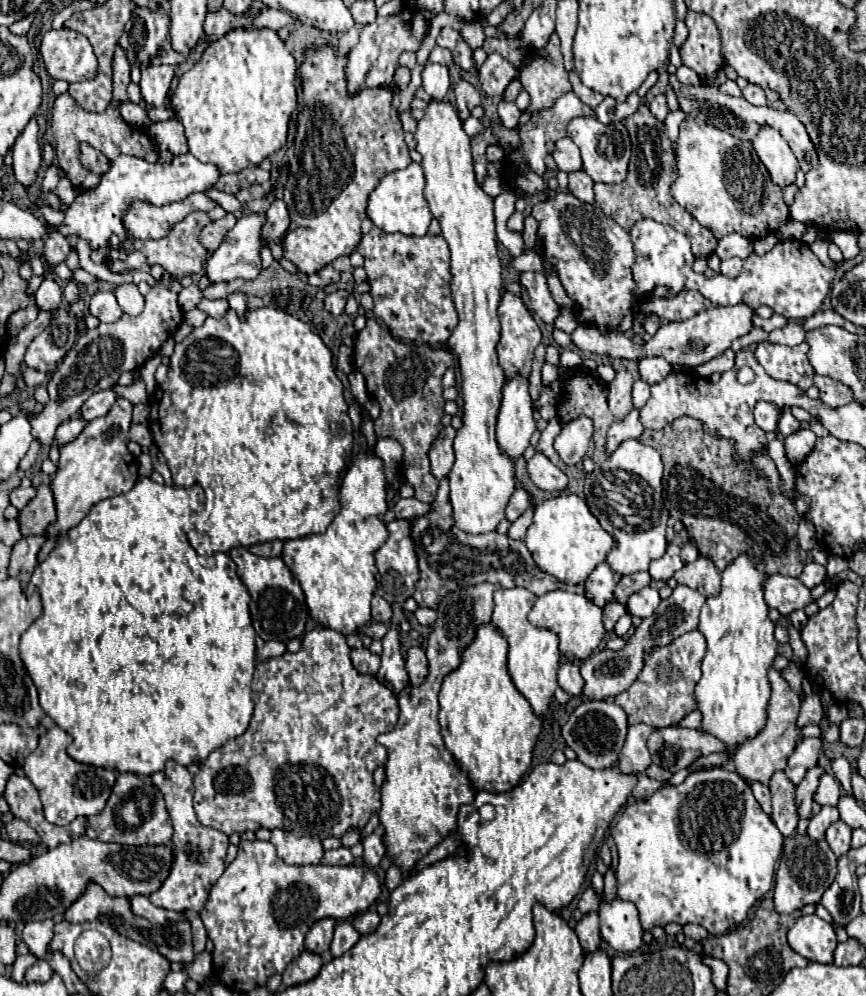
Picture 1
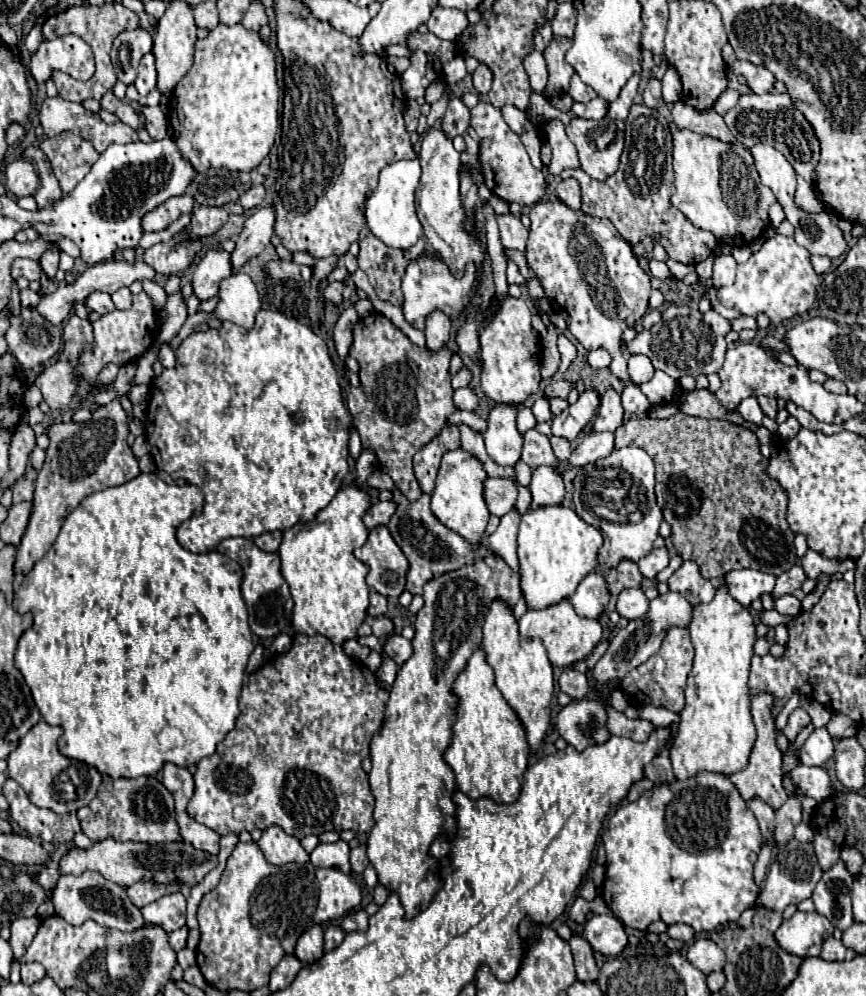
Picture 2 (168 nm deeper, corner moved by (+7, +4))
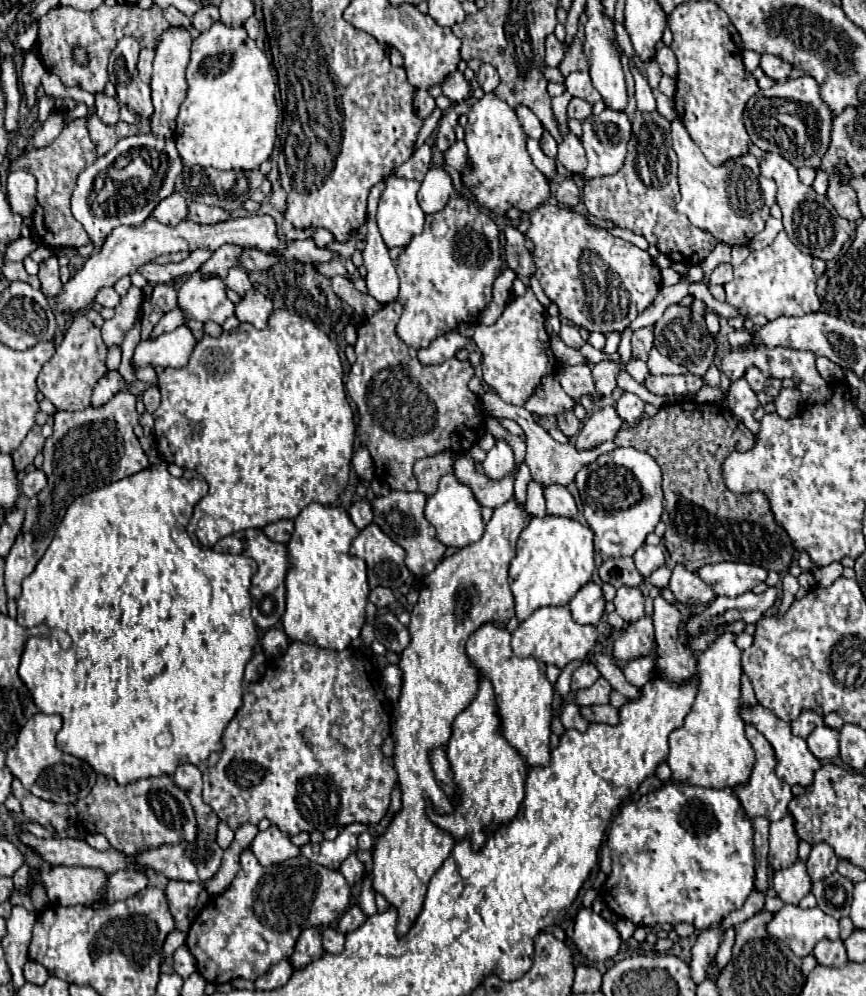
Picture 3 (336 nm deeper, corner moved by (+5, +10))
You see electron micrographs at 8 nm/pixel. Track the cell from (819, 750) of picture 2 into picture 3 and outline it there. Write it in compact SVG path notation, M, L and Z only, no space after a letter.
M817 726L807 736L807 744L815 758L819 760L831 760L839 756L839 732L829 726Z

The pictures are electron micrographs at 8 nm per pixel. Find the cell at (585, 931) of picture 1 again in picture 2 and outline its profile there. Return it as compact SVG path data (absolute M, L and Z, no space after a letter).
M573 932L571 940L571 950L575 956L575 968L577 968L577 978L579 980L595 980L599 974L599 968L593 958L593 948L585 940L583 932Z

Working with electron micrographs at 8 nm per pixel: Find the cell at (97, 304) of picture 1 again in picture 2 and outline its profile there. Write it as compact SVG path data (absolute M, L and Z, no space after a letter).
M93 292L93 294L89 294L87 300L85 300L85 306L89 310L99 312L99 314L107 314L107 312L115 310L115 304L113 304L111 296L105 294L105 292Z

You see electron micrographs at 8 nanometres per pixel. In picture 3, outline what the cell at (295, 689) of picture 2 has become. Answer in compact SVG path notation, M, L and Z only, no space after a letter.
M301 642L289 644L287 652L269 664L265 676L259 682L251 682L245 686L243 692L243 706L237 710L235 718L227 724L223 732L223 750L217 754L213 752L207 760L207 770L203 774L203 798L205 802L215 810L219 820L227 822L231 830L237 830L241 824L259 824L259 820L269 818L271 824L275 824L283 834L299 834L299 832L325 832L333 826L343 828L353 822L363 822L375 826L383 814L387 812L389 800L391 800L391 790L397 782L397 772L393 768L393 758L385 758L381 752L383 740L389 736L389 700L383 694L379 686L379 670L371 664L371 660L357 648L345 648L341 652L337 650L325 650L317 646L307 646Z

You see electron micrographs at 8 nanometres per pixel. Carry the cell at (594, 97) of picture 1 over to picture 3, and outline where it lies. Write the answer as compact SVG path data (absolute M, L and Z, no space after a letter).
M573 72L567 76L565 80L565 88L567 92L571 92L573 96L577 98L583 98L587 100L589 104L595 104L601 100L601 94L593 88L591 84L591 78L589 78L589 72Z

